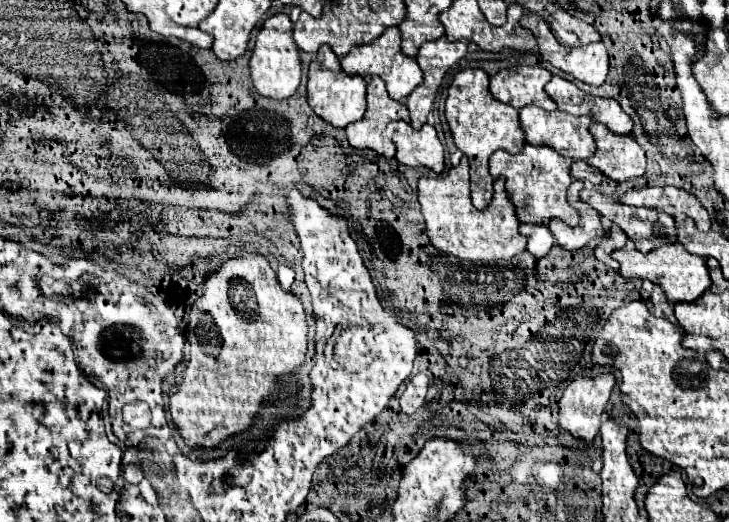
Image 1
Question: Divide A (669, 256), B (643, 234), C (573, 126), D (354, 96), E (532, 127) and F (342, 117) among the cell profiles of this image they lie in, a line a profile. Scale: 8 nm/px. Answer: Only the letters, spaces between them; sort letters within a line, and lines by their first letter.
A
B
C E
D F

